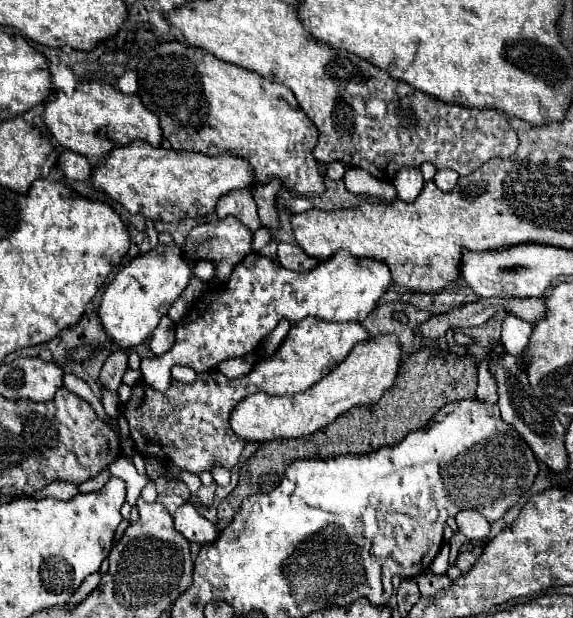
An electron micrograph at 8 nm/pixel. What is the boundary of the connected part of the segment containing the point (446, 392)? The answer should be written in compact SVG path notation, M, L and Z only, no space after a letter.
M420 348L402 360L398 368L396 382L392 390L388 388L384 396L372 404L362 408L352 408L350 412L338 416L334 422L324 426L322 430L292 440L272 440L260 444L260 448L248 458L248 462L240 468L238 486L218 504L218 530L224 530L232 516L236 514L242 500L254 492L272 492L282 480L286 468L294 460L324 460L336 458L340 454L370 454L384 446L394 446L406 438L408 432L422 430L432 416L450 402L466 400L476 396L476 358L474 356L456 356L452 352L442 352L434 348Z

